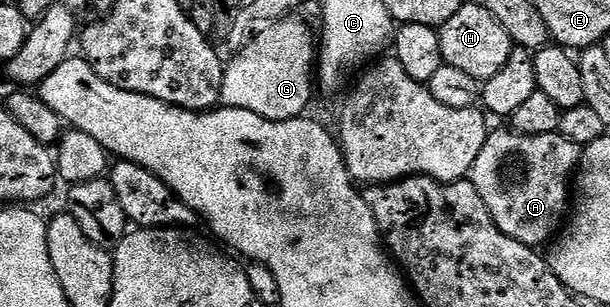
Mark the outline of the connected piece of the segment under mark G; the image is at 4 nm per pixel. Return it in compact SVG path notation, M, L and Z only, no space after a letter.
M286 18L281 19L270 26L267 26L259 36L255 37L255 39L242 49L238 53L239 56L235 61L228 63L223 70L223 85L221 86L221 100L226 107L236 108L237 110L253 110L253 114L261 114L261 118L265 118L266 120L298 120L300 117L304 115L303 112L307 107L311 104L311 84L313 88L313 69L317 64L317 40L311 37L311 32L306 28L305 25L302 24L299 20L293 20L295 18Z

